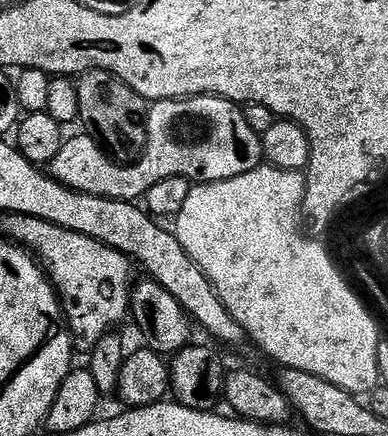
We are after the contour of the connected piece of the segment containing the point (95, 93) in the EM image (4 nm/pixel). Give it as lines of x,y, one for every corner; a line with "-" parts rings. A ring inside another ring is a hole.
91,70
75,79
78,92
79,121
96,126
99,141
110,151
113,159
131,164
142,156
146,148
148,128
145,122
149,103
134,88
105,70

